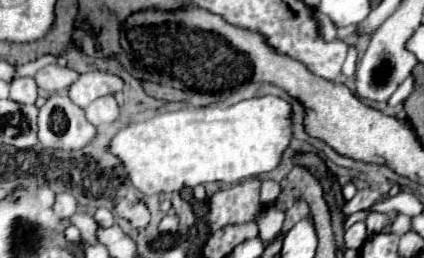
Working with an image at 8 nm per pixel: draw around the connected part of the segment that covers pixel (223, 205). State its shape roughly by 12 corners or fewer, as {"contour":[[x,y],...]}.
{"contour":[[259,179],[209,197],[211,233],[255,221]]}

